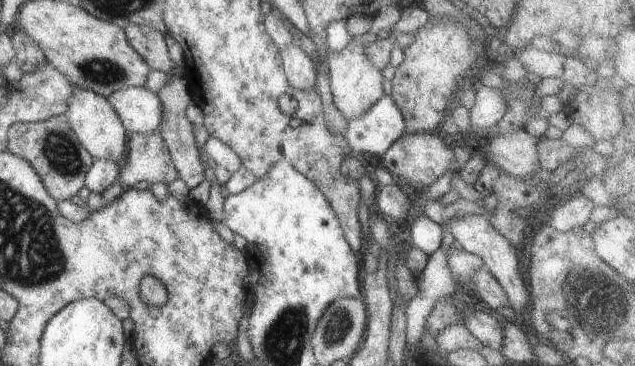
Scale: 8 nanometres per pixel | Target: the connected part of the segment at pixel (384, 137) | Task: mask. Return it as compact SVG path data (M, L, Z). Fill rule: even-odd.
M385 94L361 117L347 119L345 139L353 154L370 161L382 156L406 129L401 109L390 95Z

